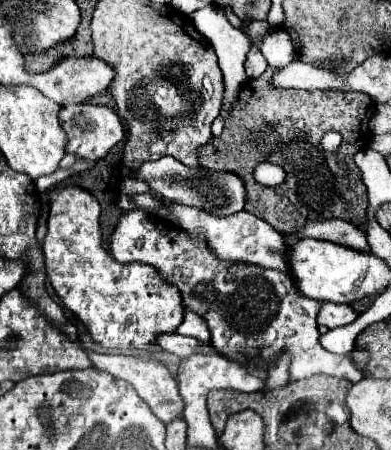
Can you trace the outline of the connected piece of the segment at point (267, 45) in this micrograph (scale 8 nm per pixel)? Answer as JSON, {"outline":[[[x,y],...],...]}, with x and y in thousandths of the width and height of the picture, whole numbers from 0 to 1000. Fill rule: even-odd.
{"outline":[[[691,64],[670,91],[665,113],[680,127],[691,149],[726,149],[726,144],[767,131],[747,104],[742,78],[721,64]]]}

